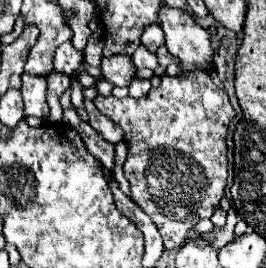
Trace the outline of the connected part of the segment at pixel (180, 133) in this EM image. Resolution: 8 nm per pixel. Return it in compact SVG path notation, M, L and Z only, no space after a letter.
M178 74L162 76L162 84L152 88L144 98L114 98L98 96L94 100L96 108L114 120L124 130L124 140L128 144L128 160L124 164L124 176L132 186L132 198L136 204L150 216L158 232L164 238L166 250L176 250L184 244L190 228L198 220L210 218L220 204L226 186L226 168L228 168L228 124L236 116L228 94L214 84L210 74Z

